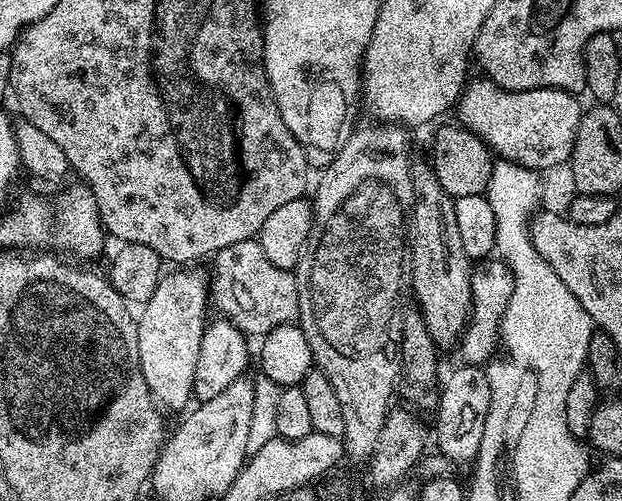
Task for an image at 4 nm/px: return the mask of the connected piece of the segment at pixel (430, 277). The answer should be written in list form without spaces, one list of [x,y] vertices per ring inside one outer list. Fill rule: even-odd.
[[[415,161],[410,167],[414,189],[414,209],[410,211],[410,247],[412,268],[410,285],[416,309],[424,316],[428,336],[446,352],[449,346],[457,347],[472,313],[470,276],[472,259],[464,252],[460,241],[460,228],[456,225],[454,199],[436,180],[429,161]]]

